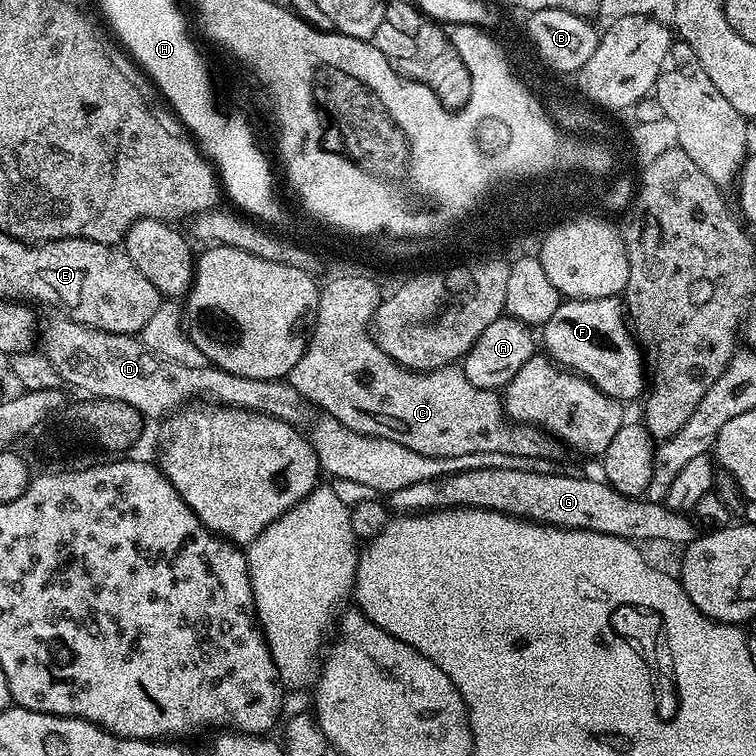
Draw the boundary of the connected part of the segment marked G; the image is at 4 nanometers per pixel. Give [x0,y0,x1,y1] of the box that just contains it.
[390,470,698,546]

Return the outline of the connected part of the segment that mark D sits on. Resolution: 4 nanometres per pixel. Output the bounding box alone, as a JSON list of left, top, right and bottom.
[42,318,272,422]

